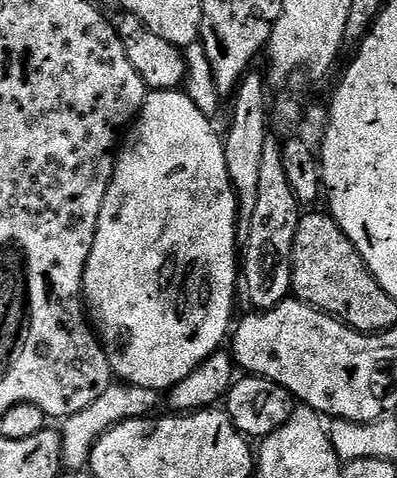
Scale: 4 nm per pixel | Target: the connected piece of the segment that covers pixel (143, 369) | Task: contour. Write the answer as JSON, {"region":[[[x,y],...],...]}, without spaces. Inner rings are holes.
{"region":[[[153,90],[147,95],[147,99],[143,101],[143,107],[139,109],[138,115],[134,122],[131,123],[129,129],[126,131],[125,137],[122,139],[121,145],[118,147],[115,155],[115,171],[109,180],[109,188],[105,192],[105,204],[101,204],[101,216],[97,220],[97,232],[93,240],[93,248],[89,252],[89,260],[85,268],[85,276],[83,277],[83,300],[85,309],[89,315],[89,321],[94,329],[95,337],[99,339],[103,345],[105,356],[111,365],[112,375],[120,383],[128,386],[140,386],[141,388],[149,388],[150,390],[157,390],[160,392],[170,391],[172,386],[177,385],[181,380],[185,380],[185,376],[189,376],[189,372],[193,372],[210,354],[216,353],[220,349],[219,346],[228,337],[229,331],[233,326],[233,318],[231,322],[231,309],[235,306],[235,286],[237,290],[237,283],[241,278],[241,254],[237,249],[235,251],[235,242],[237,243],[237,235],[235,233],[235,223],[239,220],[239,202],[235,199],[235,190],[231,187],[229,180],[229,168],[225,168],[225,152],[223,151],[223,138],[214,130],[212,119],[205,117],[200,108],[193,104],[193,100],[182,90]]]}

